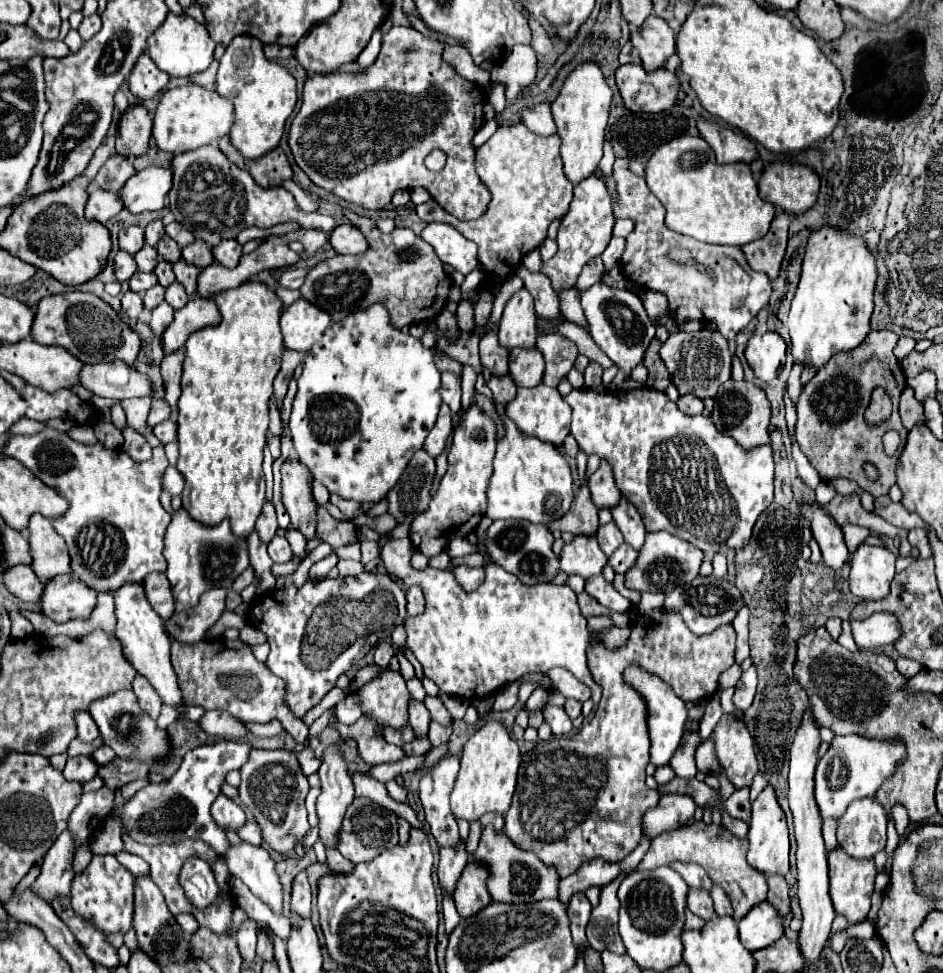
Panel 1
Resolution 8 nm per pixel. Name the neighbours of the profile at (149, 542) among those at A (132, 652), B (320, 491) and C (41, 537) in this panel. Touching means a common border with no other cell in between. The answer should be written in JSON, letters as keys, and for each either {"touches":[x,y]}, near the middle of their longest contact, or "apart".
{"A":{"touches":[124,585]},"B":"apart","C":{"touches":[65,544]}}

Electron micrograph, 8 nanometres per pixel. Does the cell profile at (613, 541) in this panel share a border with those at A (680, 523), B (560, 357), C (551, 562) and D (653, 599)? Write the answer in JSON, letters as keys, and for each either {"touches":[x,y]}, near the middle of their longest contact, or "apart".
{"A":"apart","B":"apart","C":"apart","D":"apart"}

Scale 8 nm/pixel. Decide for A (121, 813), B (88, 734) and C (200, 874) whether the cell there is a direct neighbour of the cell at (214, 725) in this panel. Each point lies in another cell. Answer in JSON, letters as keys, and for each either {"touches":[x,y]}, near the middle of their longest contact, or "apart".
{"A":{"touches":[231,740]},"B":"apart","C":"apart"}

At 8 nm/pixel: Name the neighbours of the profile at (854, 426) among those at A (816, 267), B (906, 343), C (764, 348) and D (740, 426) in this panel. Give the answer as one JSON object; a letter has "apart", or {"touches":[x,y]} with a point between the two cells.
{"A":{"touches":[844,351]},"B":{"touches":[894,350]},"C":"apart","D":"apart"}

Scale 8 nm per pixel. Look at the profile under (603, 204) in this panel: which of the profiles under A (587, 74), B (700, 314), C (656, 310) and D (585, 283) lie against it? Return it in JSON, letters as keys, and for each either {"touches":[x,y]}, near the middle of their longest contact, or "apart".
{"A":{"touches":[585,178]},"B":{"touches":[612,208]},"C":"apart","D":{"touches":[584,268]}}

